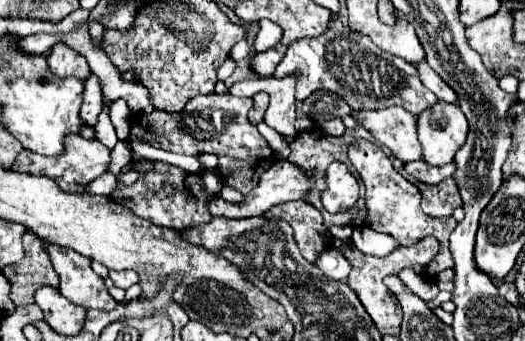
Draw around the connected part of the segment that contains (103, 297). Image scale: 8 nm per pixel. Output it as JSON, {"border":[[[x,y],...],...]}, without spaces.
{"border":[[[45,246],[55,272],[61,276],[59,292],[73,304],[87,310],[113,310],[117,302],[107,292],[103,278],[91,268],[91,260],[73,252],[61,250],[59,246]]]}

